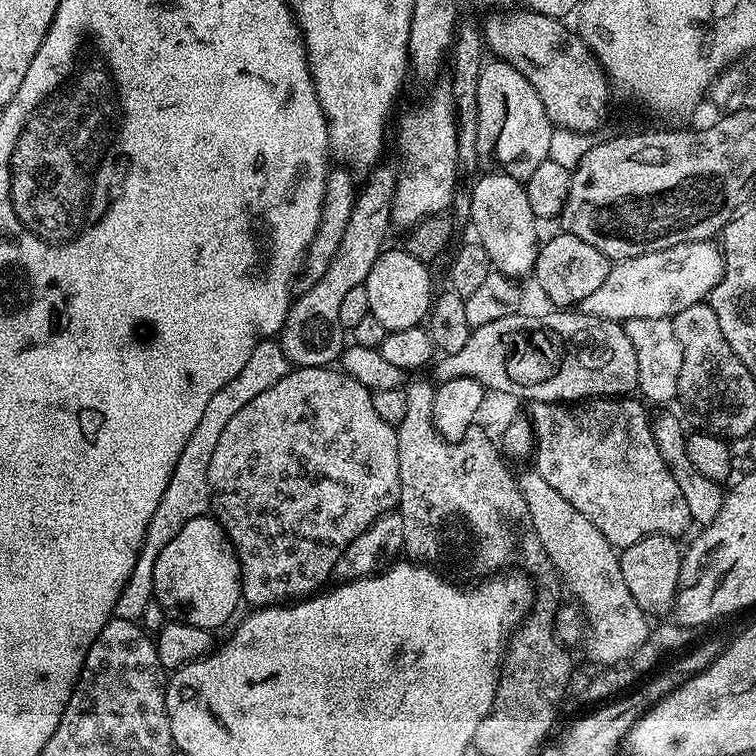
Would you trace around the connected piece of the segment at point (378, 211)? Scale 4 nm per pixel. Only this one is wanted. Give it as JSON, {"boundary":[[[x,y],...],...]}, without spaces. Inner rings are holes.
{"boundary":[[[380,162],[371,169],[368,185],[359,189],[354,210],[342,246],[330,266],[310,290],[293,299],[286,314],[284,327],[278,333],[278,343],[291,365],[297,368],[322,368],[339,361],[346,347],[346,328],[339,320],[339,307],[345,295],[355,284],[363,284],[380,253],[385,251],[384,239],[393,227],[392,203],[396,193],[397,169]],[[345,336],[345,340],[344,340]]]}

